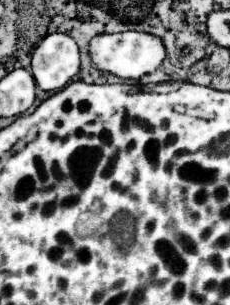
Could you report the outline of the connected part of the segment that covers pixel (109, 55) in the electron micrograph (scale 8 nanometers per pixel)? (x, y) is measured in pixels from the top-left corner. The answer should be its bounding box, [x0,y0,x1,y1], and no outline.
[89,31,165,79]

